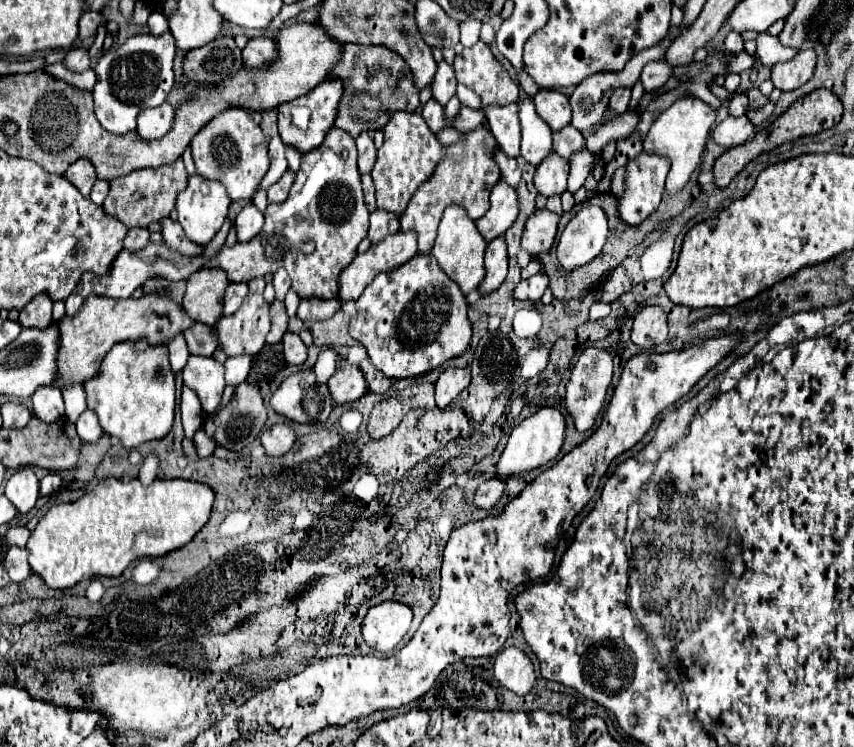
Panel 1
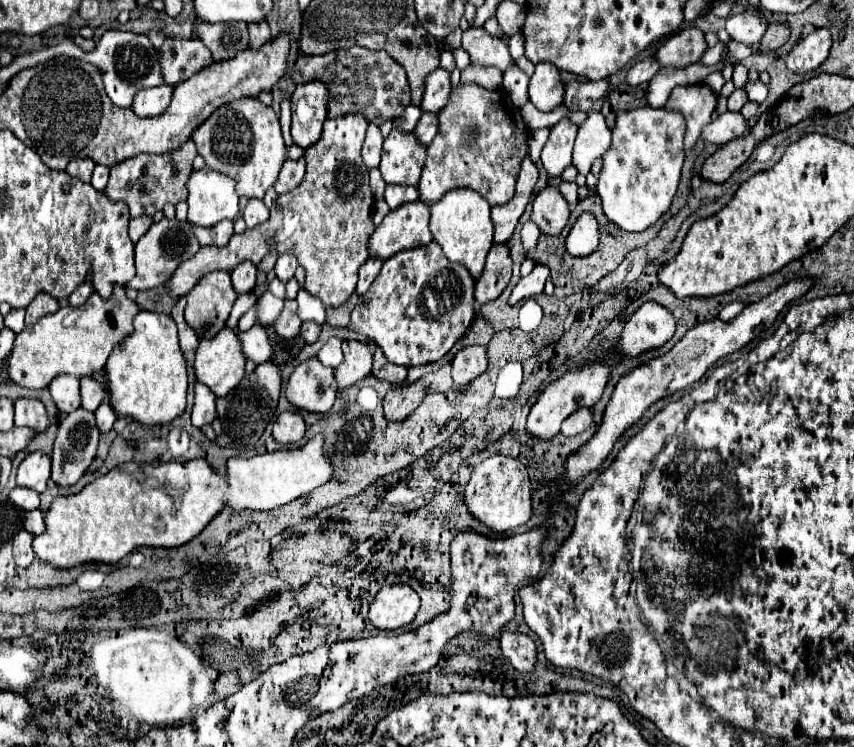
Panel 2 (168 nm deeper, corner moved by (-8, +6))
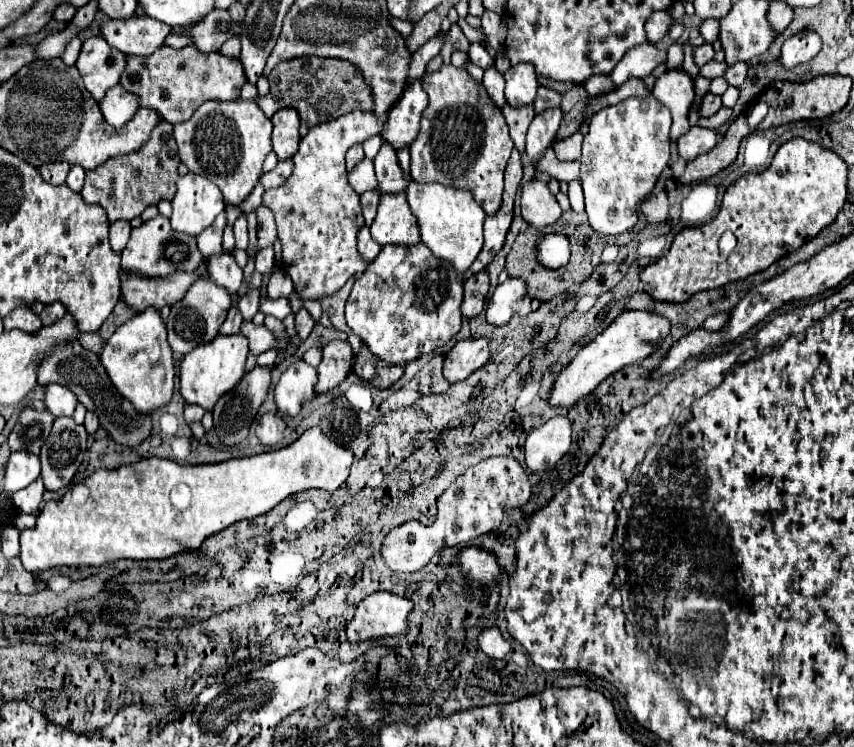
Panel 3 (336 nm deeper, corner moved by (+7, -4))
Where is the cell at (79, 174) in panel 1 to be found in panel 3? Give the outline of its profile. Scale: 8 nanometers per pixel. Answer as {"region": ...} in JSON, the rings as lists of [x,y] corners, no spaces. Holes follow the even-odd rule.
{"region":[[[52,162],[52,164],[44,164],[44,166],[40,166],[38,170],[40,170],[40,174],[44,176],[46,182],[58,186],[58,184],[64,184],[64,182],[66,182],[68,168],[70,168],[68,162]]]}

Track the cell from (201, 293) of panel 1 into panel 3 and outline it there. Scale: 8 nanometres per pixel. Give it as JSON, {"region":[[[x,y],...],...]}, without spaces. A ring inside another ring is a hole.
{"region":[[[200,276],[196,282],[192,282],[186,296],[178,300],[170,310],[168,342],[172,350],[178,354],[188,354],[192,348],[212,342],[212,338],[218,336],[218,330],[226,320],[226,312],[230,310],[230,306],[232,306],[232,296],[228,296],[228,290],[224,290],[222,286],[216,286],[212,278]]]}

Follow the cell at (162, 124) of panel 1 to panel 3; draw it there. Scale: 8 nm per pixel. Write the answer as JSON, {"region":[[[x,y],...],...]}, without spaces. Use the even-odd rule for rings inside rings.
{"region":[[[114,86],[112,90],[108,90],[108,94],[98,102],[98,106],[100,112],[104,114],[104,120],[114,128],[124,126],[140,108],[138,98],[132,96],[122,86]]]}

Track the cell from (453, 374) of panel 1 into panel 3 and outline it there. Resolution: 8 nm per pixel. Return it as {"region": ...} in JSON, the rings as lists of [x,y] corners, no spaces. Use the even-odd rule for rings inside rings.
{"region":[[[468,338],[454,344],[444,360],[444,376],[448,382],[462,382],[474,370],[490,360],[490,340],[488,338]]]}

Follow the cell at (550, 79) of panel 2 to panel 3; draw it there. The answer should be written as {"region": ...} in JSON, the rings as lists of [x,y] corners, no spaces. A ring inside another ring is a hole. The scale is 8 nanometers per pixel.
{"region":[[[514,64],[504,72],[506,80],[506,90],[504,96],[510,106],[522,106],[522,104],[532,104],[536,98],[538,90],[538,80],[532,64]]]}

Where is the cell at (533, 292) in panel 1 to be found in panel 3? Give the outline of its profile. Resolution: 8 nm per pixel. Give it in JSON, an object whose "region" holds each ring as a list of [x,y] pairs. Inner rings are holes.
{"region":[[[508,278],[504,284],[498,284],[486,306],[486,320],[496,326],[508,324],[508,320],[514,314],[512,304],[524,296],[526,292],[522,278]]]}

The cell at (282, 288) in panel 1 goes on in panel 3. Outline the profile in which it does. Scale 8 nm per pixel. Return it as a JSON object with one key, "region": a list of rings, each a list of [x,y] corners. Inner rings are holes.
{"region":[[[272,246],[258,250],[258,254],[256,254],[256,270],[260,274],[270,274],[274,270],[274,250],[272,250]]]}

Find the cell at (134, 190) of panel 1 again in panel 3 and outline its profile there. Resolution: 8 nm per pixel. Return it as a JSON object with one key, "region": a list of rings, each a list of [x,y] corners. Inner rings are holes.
{"region":[[[160,120],[158,126],[152,130],[146,146],[136,150],[136,154],[112,158],[104,162],[104,166],[98,166],[96,170],[90,170],[90,172],[86,170],[86,178],[80,194],[88,204],[102,206],[110,222],[116,222],[120,218],[132,220],[140,216],[146,206],[158,204],[160,200],[174,198],[178,164],[180,164],[180,158],[172,136],[172,124]]]}

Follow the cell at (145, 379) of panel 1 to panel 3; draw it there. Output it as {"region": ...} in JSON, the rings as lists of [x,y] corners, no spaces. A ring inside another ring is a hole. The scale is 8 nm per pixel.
{"region":[[[156,308],[144,310],[116,328],[102,348],[100,360],[112,384],[136,406],[138,412],[152,412],[170,402],[174,390],[174,360],[172,348],[166,340],[166,326]]]}

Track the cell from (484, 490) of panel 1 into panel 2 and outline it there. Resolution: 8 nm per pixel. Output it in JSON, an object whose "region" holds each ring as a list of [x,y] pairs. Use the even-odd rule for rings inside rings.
{"region":[[[491,456],[475,466],[467,486],[465,486],[465,502],[469,512],[485,522],[495,532],[507,532],[527,522],[531,516],[531,482],[527,468],[509,456]]]}

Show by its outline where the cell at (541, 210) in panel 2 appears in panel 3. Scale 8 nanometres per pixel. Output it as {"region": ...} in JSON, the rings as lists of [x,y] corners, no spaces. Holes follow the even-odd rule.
{"region":[[[532,178],[522,186],[522,218],[528,224],[544,228],[554,224],[560,214],[562,210],[556,202],[556,196],[550,192],[546,182]]]}

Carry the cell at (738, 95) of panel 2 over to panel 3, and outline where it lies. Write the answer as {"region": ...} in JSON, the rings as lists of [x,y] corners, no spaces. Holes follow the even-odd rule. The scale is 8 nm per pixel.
{"region":[[[706,94],[704,98],[702,98],[702,104],[700,104],[700,116],[712,116],[714,112],[718,112],[720,110],[720,106],[722,106],[722,102],[720,102],[720,96],[716,96],[716,94]]]}

